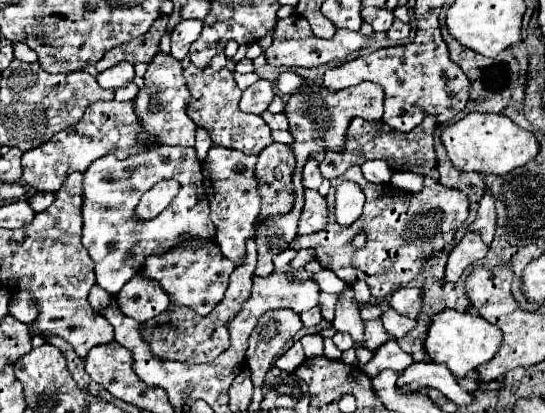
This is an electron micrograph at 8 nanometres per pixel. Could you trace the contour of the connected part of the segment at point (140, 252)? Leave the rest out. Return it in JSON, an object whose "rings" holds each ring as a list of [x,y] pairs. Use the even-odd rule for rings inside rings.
{"rings":[[[160,146],[158,150],[142,152],[126,160],[118,160],[114,154],[98,158],[84,172],[84,228],[82,244],[94,260],[96,284],[108,294],[116,296],[122,286],[142,270],[148,256],[162,256],[176,246],[180,236],[198,236],[212,240],[216,226],[210,220],[210,206],[202,192],[202,166],[194,148],[186,146]],[[174,178],[180,182],[180,192],[168,204],[168,208],[152,220],[140,220],[136,206],[146,190],[156,182]]]}

